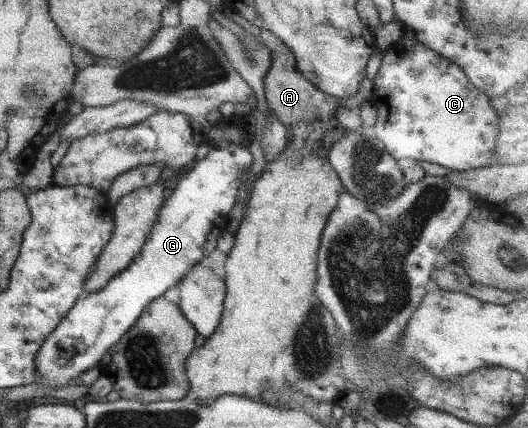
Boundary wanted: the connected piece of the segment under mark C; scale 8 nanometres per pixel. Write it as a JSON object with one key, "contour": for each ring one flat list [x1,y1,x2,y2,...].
{"contour":[[401,38,382,53,372,80,376,95,374,137,395,160,400,163,428,161,454,172,494,165,491,151,495,146,499,118,488,105,486,95,468,81,457,65,416,40]]}

